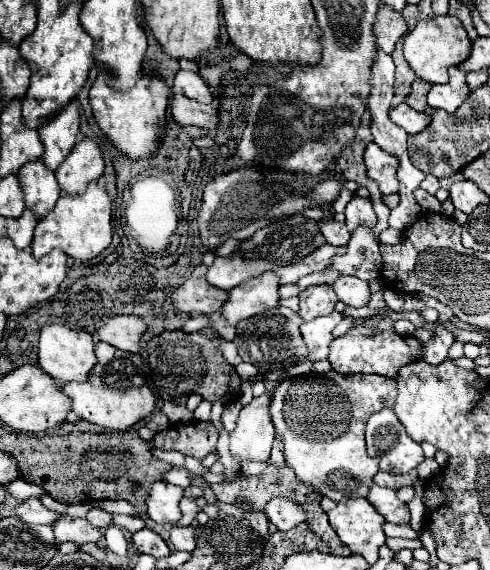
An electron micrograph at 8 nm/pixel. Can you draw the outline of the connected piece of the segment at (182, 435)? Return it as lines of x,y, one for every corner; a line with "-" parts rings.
194,422
194,424
178,424
156,434
154,446
160,450
178,450
186,456
206,458
216,450
218,430
212,422

